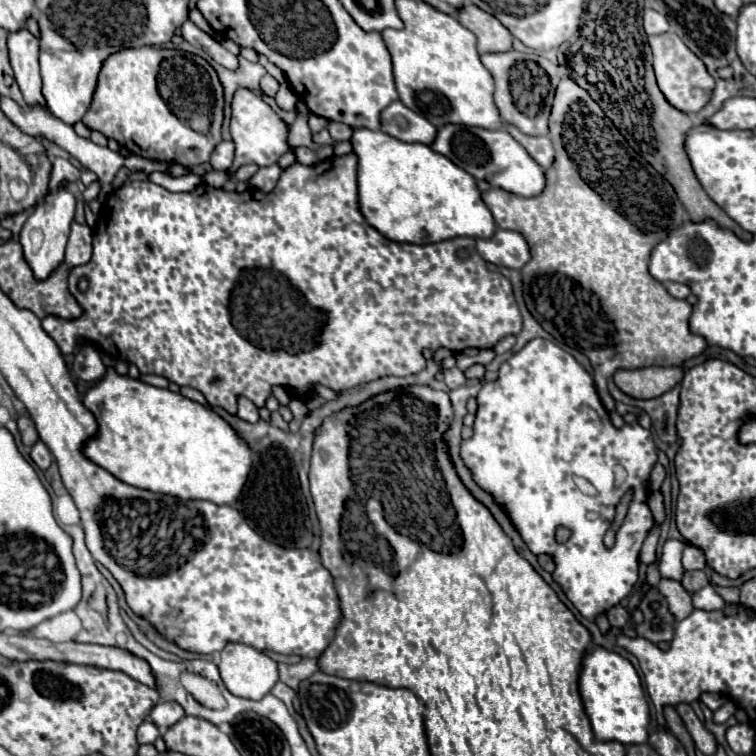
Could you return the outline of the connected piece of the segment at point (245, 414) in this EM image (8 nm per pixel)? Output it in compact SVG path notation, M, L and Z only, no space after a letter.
M244 397L238 399L238 417L244 419L244 421L248 421L248 423L258 423L260 421L258 407L252 401L244 399Z

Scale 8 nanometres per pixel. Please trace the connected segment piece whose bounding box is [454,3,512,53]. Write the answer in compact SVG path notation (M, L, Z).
M464 5L454 15L460 25L470 29L478 39L478 51L490 53L490 51L508 51L512 47L512 35L510 31L486 11L480 11L480 7Z

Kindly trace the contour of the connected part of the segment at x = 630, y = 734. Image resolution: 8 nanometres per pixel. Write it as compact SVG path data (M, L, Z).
M598 645L590 647L580 665L578 687L584 711L592 723L594 735L600 741L618 741L622 745L638 745L648 741L648 703L644 697L640 677L626 657Z

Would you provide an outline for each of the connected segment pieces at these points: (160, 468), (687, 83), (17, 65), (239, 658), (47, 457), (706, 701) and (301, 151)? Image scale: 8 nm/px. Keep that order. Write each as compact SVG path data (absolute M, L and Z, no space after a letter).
M108 369L106 377L84 393L82 405L92 411L98 423L96 435L82 445L82 453L86 459L112 473L116 479L154 493L172 495L186 501L206 499L216 505L232 505L240 495L252 465L250 449L214 409L202 407L182 393L160 389L140 379L122 377L114 369Z
M668 31L662 35L652 35L648 37L648 43L654 53L656 81L664 97L680 111L686 111L686 113L700 111L708 103L710 93L714 89L714 79L708 75L704 63L682 43L682 39L676 33Z
M26 27L8 33L8 57L26 103L40 103L42 107L46 107L44 97L40 93L42 81L38 65L38 39Z
M228 643L218 665L226 689L244 699L262 699L278 681L278 667L266 653L242 643Z
M38 441L38 443L32 447L30 457L32 457L32 461L34 461L42 471L46 471L46 469L50 467L50 463L52 463L52 453L48 451L48 447L46 447L42 441Z
M703 693L700 696L700 701L710 710L716 711L723 705L723 703L726 701L726 698L722 694Z
M298 147L296 149L296 161L302 165L312 165L312 163L320 163L320 159L316 157L316 153L308 147Z

